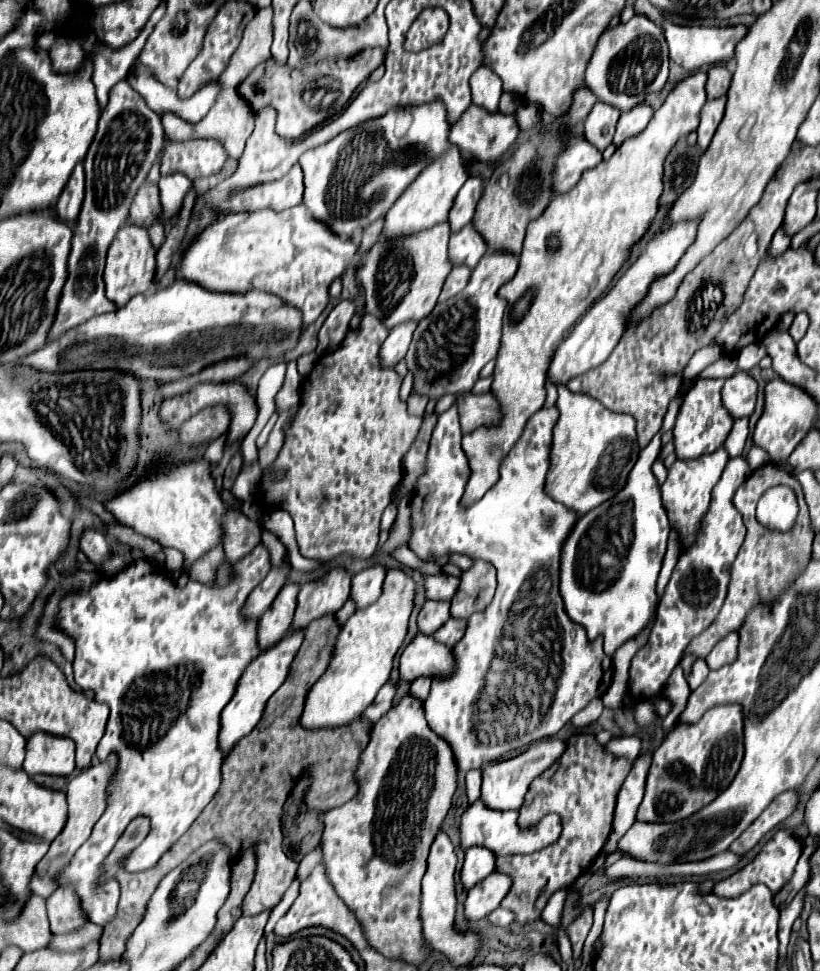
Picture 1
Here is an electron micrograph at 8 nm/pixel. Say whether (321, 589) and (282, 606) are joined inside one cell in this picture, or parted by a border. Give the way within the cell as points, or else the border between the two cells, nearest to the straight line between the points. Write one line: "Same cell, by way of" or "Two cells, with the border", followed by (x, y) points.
Two cells, with the border (291, 631), (290, 628), (292, 627), (293, 617), (297, 608), (297, 597), (302, 585)

